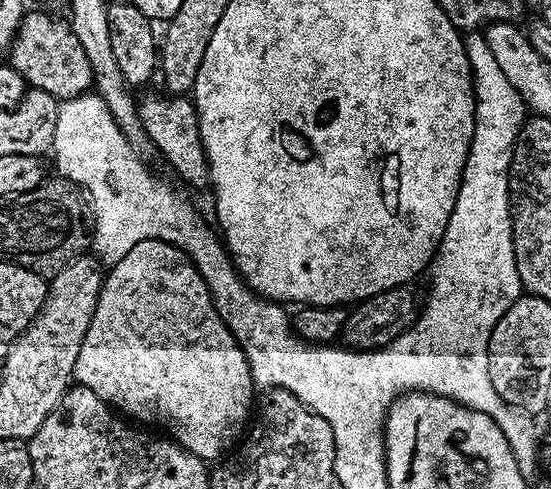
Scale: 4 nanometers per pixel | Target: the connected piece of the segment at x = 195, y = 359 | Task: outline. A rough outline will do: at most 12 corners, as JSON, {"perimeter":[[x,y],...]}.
{"perimeter":[[164,241],[106,270],[73,381],[218,462],[257,393]]}

